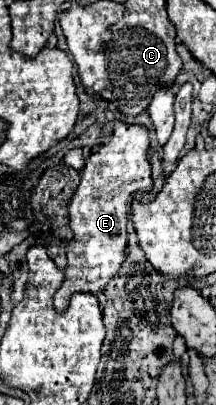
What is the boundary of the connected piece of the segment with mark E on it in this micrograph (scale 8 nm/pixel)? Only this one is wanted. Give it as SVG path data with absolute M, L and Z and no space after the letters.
M116 121L114 133L106 145L94 149L82 169L82 181L70 201L70 227L74 239L68 243L68 267L66 279L54 295L54 307L58 313L66 311L72 293L98 295L114 279L126 259L126 221L130 203L138 191L148 193L152 189L150 163L148 163L148 129L142 125L126 125Z

